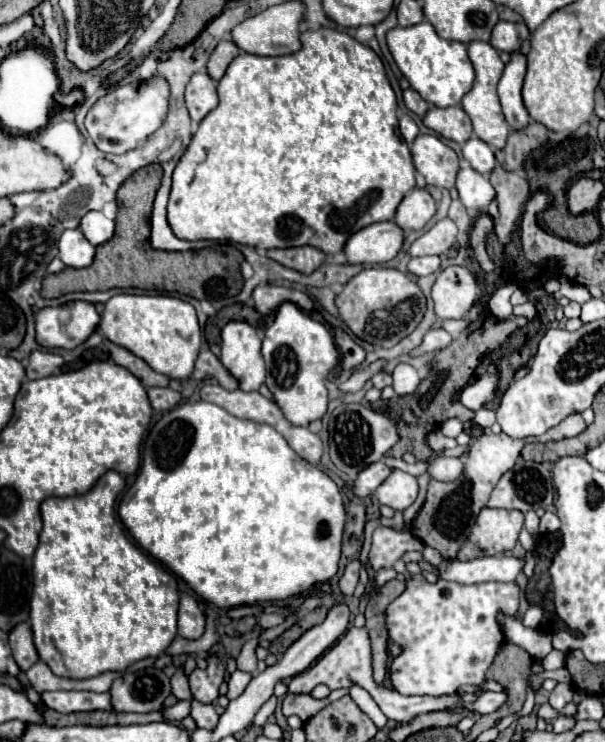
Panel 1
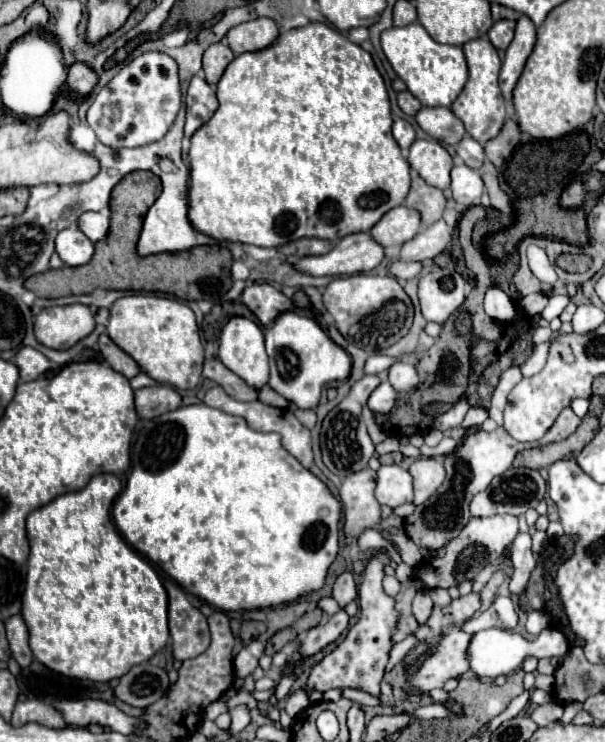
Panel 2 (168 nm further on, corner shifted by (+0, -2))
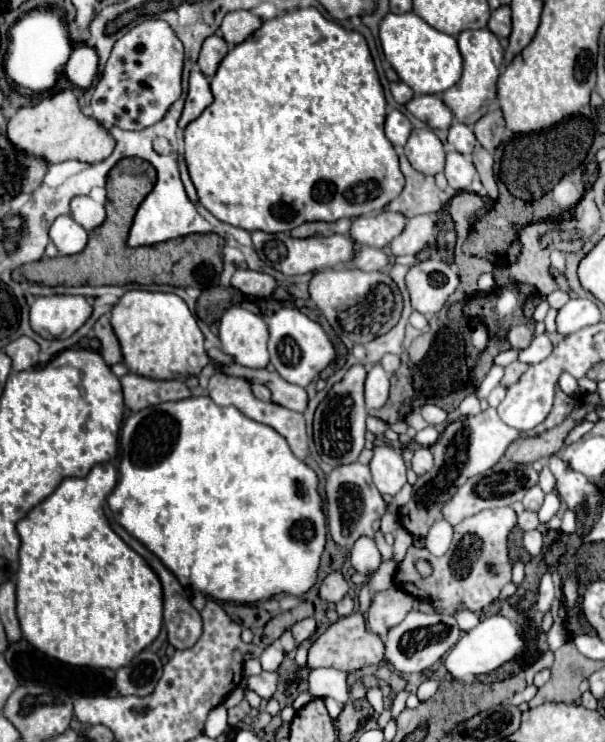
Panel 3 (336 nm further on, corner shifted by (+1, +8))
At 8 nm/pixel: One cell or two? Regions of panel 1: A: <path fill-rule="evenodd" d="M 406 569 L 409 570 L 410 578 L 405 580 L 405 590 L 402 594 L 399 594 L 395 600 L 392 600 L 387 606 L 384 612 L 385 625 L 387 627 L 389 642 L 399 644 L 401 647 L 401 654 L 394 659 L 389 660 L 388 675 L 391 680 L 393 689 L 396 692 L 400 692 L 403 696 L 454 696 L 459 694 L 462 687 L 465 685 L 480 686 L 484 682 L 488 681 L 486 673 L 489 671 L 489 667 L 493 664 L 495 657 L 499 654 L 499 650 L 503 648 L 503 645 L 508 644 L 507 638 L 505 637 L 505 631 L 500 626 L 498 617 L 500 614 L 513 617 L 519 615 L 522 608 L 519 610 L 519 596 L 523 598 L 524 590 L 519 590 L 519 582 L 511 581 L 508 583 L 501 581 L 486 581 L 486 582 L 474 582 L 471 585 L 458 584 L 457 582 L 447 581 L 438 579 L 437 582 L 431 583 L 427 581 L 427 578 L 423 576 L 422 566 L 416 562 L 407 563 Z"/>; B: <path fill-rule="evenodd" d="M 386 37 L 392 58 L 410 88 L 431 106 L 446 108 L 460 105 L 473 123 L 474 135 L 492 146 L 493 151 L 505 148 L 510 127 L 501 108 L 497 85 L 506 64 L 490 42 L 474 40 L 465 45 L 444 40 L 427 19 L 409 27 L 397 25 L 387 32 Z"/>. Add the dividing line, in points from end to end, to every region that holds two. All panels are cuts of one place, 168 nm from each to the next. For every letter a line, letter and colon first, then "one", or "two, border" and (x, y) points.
A: one
B: two, border (468, 45), (466, 52), (472, 63), (474, 79), (472, 85), (461, 98), (460, 104)

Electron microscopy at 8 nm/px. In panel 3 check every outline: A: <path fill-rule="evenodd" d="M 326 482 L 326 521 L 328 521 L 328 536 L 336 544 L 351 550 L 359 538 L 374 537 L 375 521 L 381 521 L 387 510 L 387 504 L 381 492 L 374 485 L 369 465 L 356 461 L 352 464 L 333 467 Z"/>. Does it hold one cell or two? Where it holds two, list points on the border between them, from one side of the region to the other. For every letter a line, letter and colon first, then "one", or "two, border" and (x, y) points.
A: one

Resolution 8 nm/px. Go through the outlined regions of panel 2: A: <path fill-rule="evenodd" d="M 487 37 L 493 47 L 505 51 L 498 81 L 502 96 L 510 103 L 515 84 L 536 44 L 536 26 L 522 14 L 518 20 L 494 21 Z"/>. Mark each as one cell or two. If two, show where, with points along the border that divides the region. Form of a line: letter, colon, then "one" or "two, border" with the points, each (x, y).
A: two, border (516, 20), (512, 39), (505, 51)

